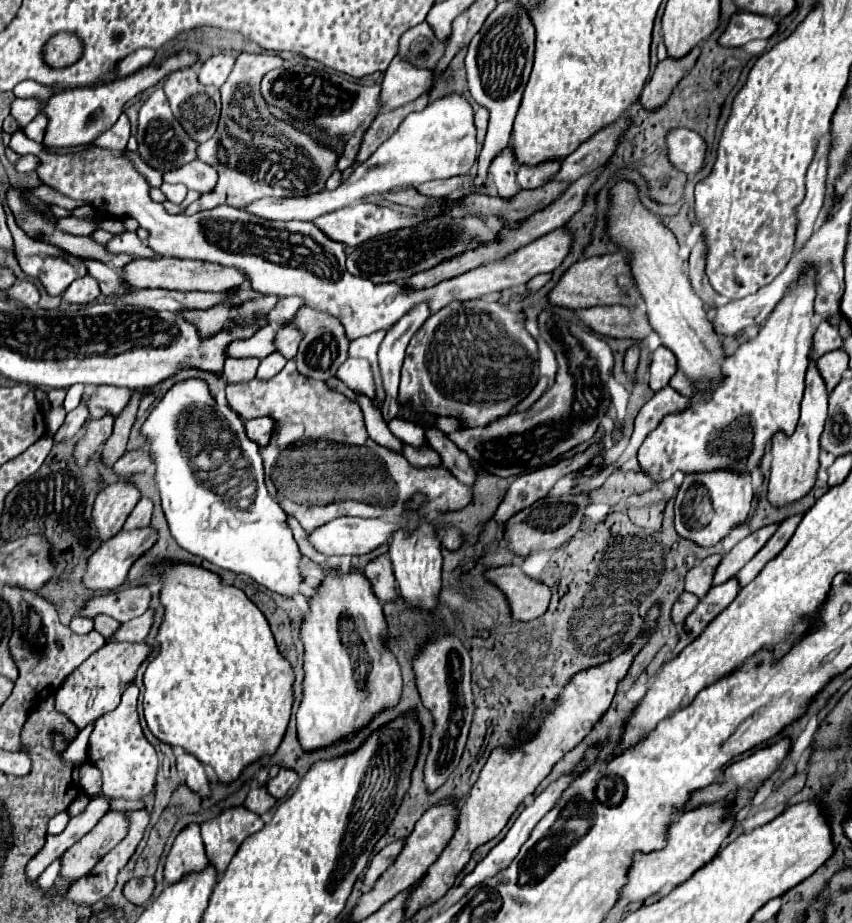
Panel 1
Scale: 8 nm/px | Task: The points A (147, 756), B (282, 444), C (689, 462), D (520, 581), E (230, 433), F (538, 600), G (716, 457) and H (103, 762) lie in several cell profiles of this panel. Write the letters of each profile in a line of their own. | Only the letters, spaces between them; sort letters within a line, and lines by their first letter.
A H
B
C G
D F
E

